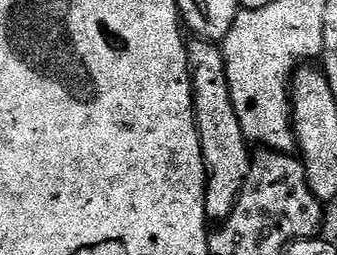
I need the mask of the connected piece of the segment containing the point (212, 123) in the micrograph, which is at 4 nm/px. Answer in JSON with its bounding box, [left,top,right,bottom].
[187,40,253,224]

